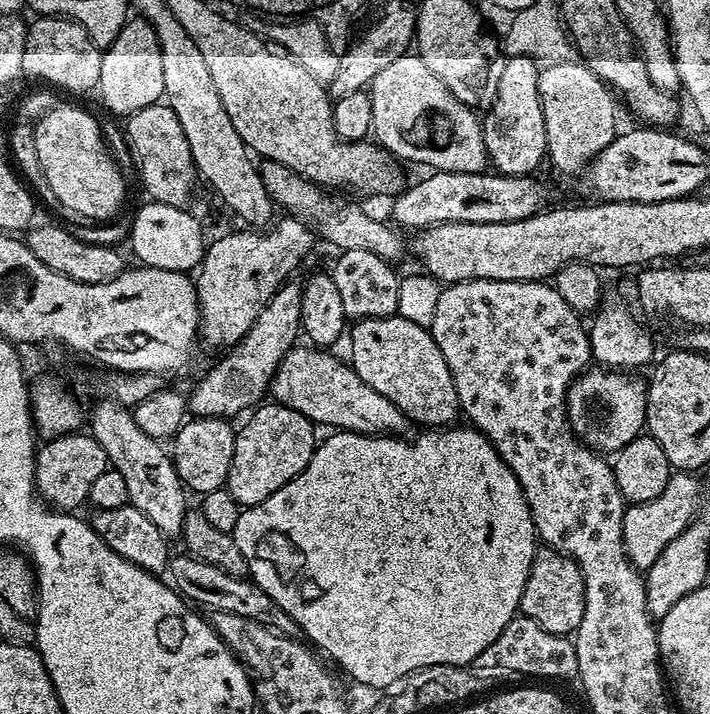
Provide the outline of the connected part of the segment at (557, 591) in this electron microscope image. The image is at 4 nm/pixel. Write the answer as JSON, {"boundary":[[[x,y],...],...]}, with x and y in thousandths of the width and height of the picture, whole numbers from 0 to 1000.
{"boundary":[[[762,766],[746,793],[746,810],[741,810],[741,821],[735,826],[731,861],[752,866],[752,871],[758,871],[763,882],[775,882],[775,888],[804,892],[820,871],[824,849],[825,832],[817,794],[796,773]]]}

